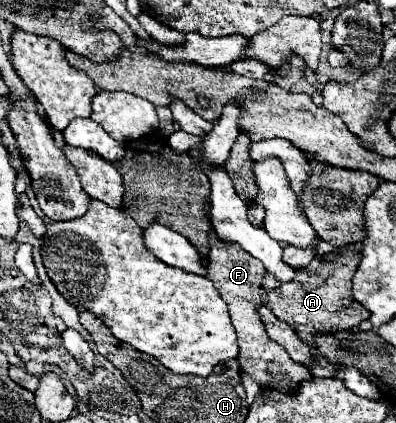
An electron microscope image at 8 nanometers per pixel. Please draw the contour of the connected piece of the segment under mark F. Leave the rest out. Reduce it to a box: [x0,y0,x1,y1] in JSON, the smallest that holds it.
[206,228,312,392]

